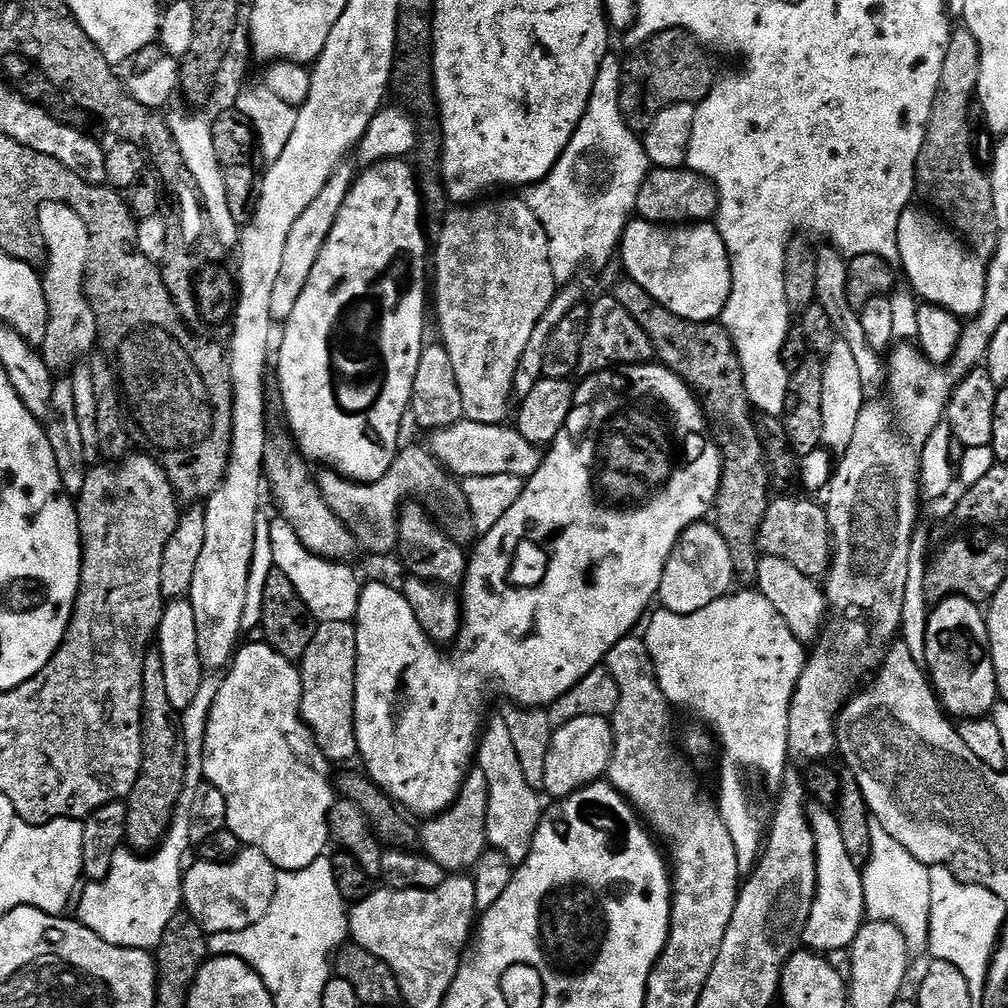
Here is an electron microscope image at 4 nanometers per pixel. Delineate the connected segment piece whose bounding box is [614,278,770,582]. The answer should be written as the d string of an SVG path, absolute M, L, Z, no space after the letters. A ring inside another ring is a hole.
M627 278L621 280L621 284L614 289L615 295L622 298L622 306L626 310L626 314L630 314L630 318L634 318L634 322L638 322L638 326L642 326L642 330L646 330L646 334L656 351L655 359L674 374L678 374L678 378L685 380L688 387L696 393L700 403L704 405L704 414L714 429L716 444L720 447L720 457L724 459L720 489L714 505L714 516L717 516L714 523L719 528L722 538L726 538L726 542L730 546L733 573L739 579L741 576L748 582L755 581L758 566L762 559L762 553L757 547L757 540L763 516L766 514L770 503L770 495L768 496L770 477L768 463L764 461L762 432L756 429L755 418L757 419L757 417L754 415L751 402L748 401L742 362L738 358L734 342L728 331L725 330L723 323L690 322L686 318L666 310L666 306L662 306L653 296L646 294L646 290L642 290L642 286L638 286L638 282Z

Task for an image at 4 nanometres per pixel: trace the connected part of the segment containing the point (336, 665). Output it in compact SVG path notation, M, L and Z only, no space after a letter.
M345 619L326 621L317 627L314 642L310 642L310 650L306 650L303 660L299 661L300 681L302 682L302 706L300 713L304 715L304 723L312 731L312 737L324 751L329 761L348 760L357 755L356 750L356 655L358 654L358 638L355 623Z

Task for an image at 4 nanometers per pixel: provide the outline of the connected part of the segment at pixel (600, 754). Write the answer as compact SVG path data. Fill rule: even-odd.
M603 716L574 718L574 722L566 722L561 728L555 729L552 733L550 750L546 754L546 778L543 791L556 796L552 798L567 798L573 796L579 788L586 788L590 784L597 783L607 773L608 763L612 760L613 743L612 725Z

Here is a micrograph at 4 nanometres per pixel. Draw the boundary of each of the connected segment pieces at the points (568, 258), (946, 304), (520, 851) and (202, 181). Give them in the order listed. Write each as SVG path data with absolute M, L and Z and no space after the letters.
M609 54L602 58L586 114L582 114L574 138L554 170L522 196L546 230L550 266L560 286L567 285L583 264L604 264L617 255L624 228L636 211L638 190L648 177L643 139L624 121L620 108L623 73L621 57Z
M910 206L904 211L898 222L898 264L904 267L912 283L911 291L923 303L937 304L939 308L945 308L961 318L976 317L982 311L986 298L988 273L985 261L977 258L939 215L916 207Z
M503 718L489 719L483 729L478 745L478 768L488 779L488 842L493 849L506 856L510 864L519 866L532 853L534 834L540 825L540 817L544 815L545 805L540 805L541 793L526 782L526 774L522 774L522 766L518 762L518 754L514 751L514 742L510 738L510 730L506 730Z
M184 112L167 113L166 116L170 130L174 134L174 142L178 142L178 150L182 154L188 173L192 176L192 183L200 193L202 212L210 225L210 231L226 246L232 250L239 245L241 225L234 222L234 214L230 214L230 202L226 198L226 182L222 182L222 170L218 166L218 154L214 150L212 125L200 116L187 116Z

